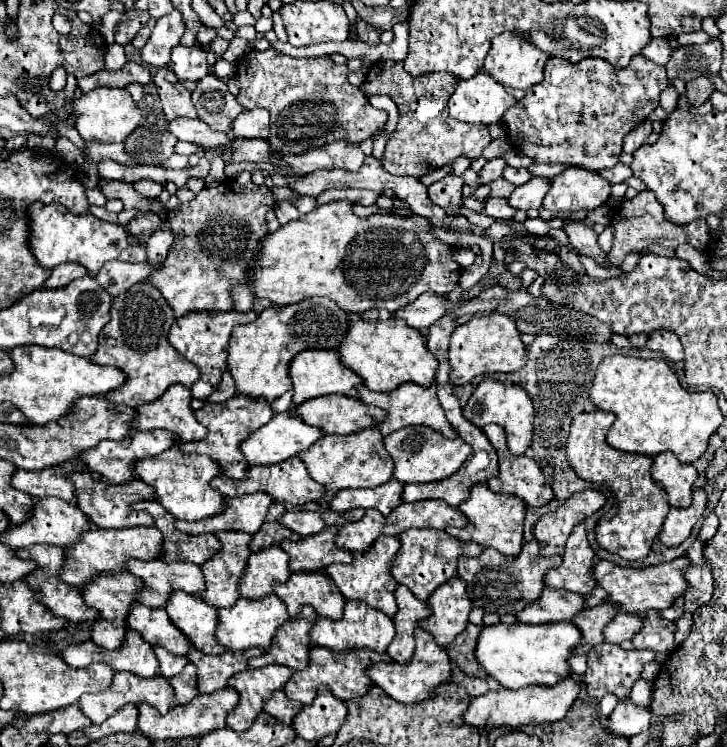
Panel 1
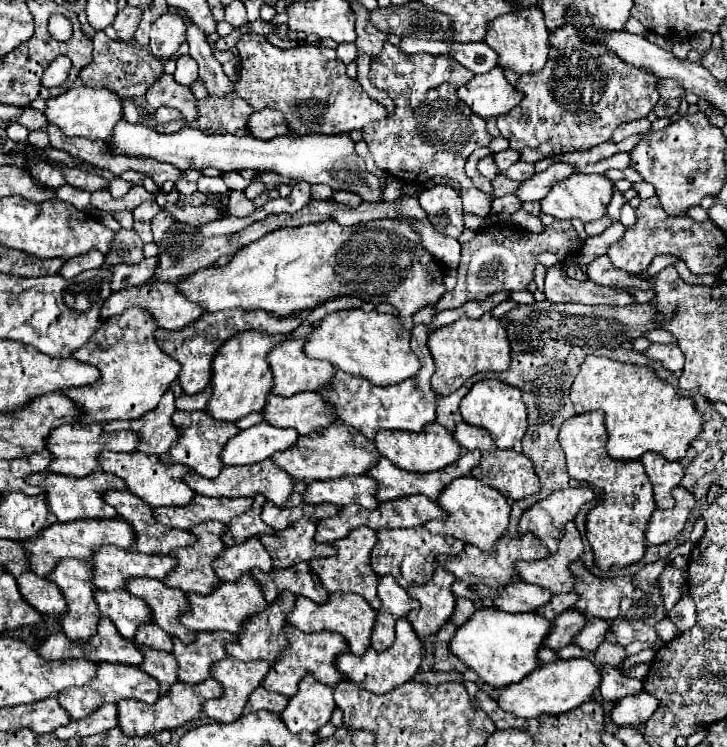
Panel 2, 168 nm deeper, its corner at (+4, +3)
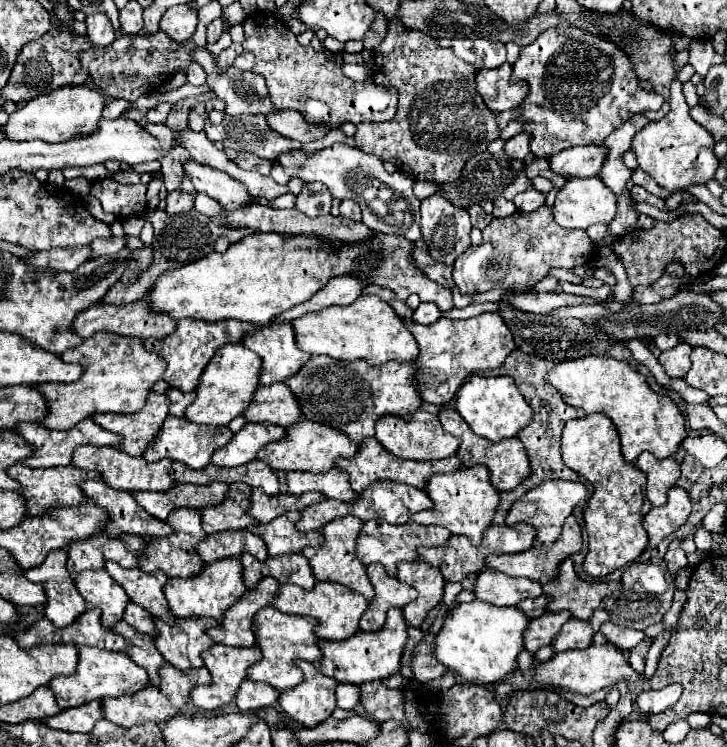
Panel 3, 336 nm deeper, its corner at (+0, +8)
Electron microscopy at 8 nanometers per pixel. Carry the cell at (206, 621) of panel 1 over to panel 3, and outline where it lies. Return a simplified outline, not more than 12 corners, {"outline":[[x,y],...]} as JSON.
{"outline":[[105,562],[129,600],[175,624],[163,594],[167,576]]}

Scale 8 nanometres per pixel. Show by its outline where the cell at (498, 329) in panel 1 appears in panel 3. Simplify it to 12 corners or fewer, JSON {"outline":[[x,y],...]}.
{"outline":[[497,312],[407,324],[415,384],[441,408],[515,348]]}

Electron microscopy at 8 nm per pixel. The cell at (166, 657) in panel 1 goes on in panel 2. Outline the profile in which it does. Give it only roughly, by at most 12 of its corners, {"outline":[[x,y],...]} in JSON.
{"outline":[[159,625],[139,629],[135,643],[173,653],[173,639]]}

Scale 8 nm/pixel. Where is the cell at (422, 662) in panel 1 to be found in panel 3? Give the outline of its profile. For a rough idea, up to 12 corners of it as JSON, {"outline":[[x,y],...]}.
{"outline":[[407,624],[319,640],[319,670],[347,684],[399,672]]}

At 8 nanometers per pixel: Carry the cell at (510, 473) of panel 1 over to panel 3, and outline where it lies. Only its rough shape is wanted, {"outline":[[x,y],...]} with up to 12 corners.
{"outline":[[439,410],[445,432],[461,438],[463,466],[485,464],[499,492],[531,474],[519,438],[471,434],[455,410]]}

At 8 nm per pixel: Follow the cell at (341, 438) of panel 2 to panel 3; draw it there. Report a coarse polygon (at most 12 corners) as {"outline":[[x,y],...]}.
{"outline":[[299,420],[259,450],[273,470],[327,472],[357,442]]}

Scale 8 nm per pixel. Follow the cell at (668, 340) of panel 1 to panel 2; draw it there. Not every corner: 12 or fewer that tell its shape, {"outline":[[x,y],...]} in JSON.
{"outline":[[653,343],[645,355],[669,371],[681,371],[685,355],[677,345]]}

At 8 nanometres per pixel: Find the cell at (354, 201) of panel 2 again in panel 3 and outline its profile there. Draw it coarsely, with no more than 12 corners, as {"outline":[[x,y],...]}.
{"outline":[[351,200],[341,202],[341,216],[361,222],[361,210]]}

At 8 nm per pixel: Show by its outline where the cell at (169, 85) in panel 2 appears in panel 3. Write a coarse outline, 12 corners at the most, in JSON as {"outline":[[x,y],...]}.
{"outline":[[199,102],[189,114],[189,128],[203,130],[205,104]]}

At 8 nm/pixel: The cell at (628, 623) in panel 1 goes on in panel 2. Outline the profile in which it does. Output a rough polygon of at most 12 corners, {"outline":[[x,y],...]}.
{"outline":[[587,619],[575,645],[595,651],[611,631],[605,619]]}

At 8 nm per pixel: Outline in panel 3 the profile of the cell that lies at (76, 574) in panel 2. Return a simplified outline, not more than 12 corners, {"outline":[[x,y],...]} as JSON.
{"outline":[[53,550],[41,566],[23,570],[43,582],[45,616],[67,626],[87,608],[67,568],[67,552]]}

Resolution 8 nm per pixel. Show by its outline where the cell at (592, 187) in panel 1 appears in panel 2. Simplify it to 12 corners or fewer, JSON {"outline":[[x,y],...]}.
{"outline":[[573,173],[541,201],[555,219],[605,215],[613,183]]}

